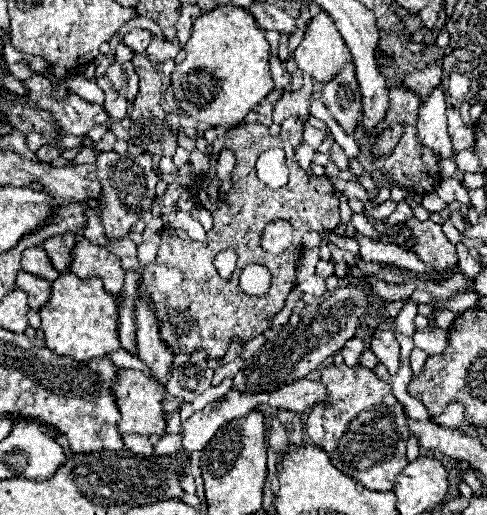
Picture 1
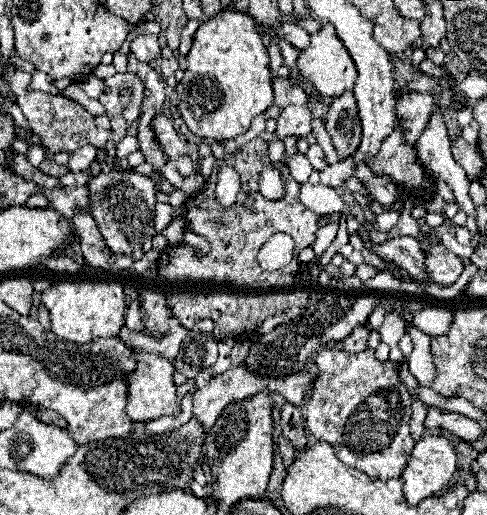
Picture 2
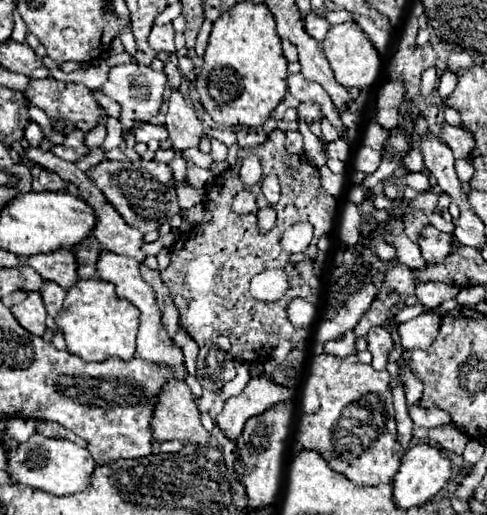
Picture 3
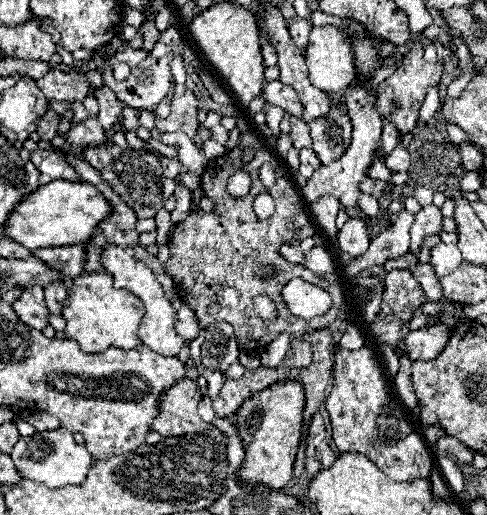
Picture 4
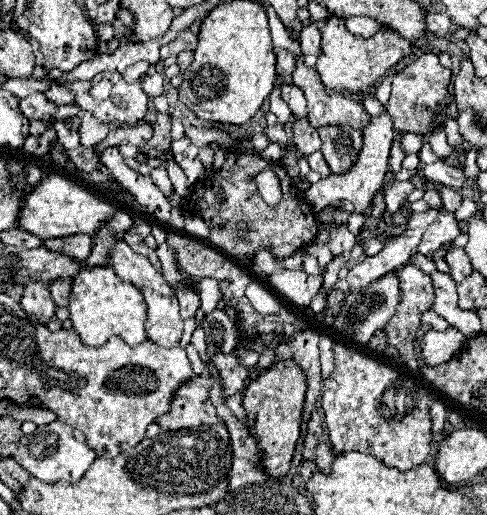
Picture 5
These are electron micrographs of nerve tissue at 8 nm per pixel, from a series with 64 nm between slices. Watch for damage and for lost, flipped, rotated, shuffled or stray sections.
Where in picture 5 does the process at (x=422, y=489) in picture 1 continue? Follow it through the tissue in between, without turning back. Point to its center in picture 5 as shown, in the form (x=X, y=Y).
(x=464, y=453)

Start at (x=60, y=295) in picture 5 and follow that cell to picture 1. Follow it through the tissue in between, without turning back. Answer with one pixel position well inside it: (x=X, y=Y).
(x=39, y=290)

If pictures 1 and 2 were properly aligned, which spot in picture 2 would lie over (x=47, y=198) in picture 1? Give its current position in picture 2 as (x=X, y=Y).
(x=47, y=216)

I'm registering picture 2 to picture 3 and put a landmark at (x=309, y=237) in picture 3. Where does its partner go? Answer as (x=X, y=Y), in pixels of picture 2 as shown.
(x=289, y=248)

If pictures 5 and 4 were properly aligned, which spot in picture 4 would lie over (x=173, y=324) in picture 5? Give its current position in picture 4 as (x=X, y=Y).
(x=176, y=330)

